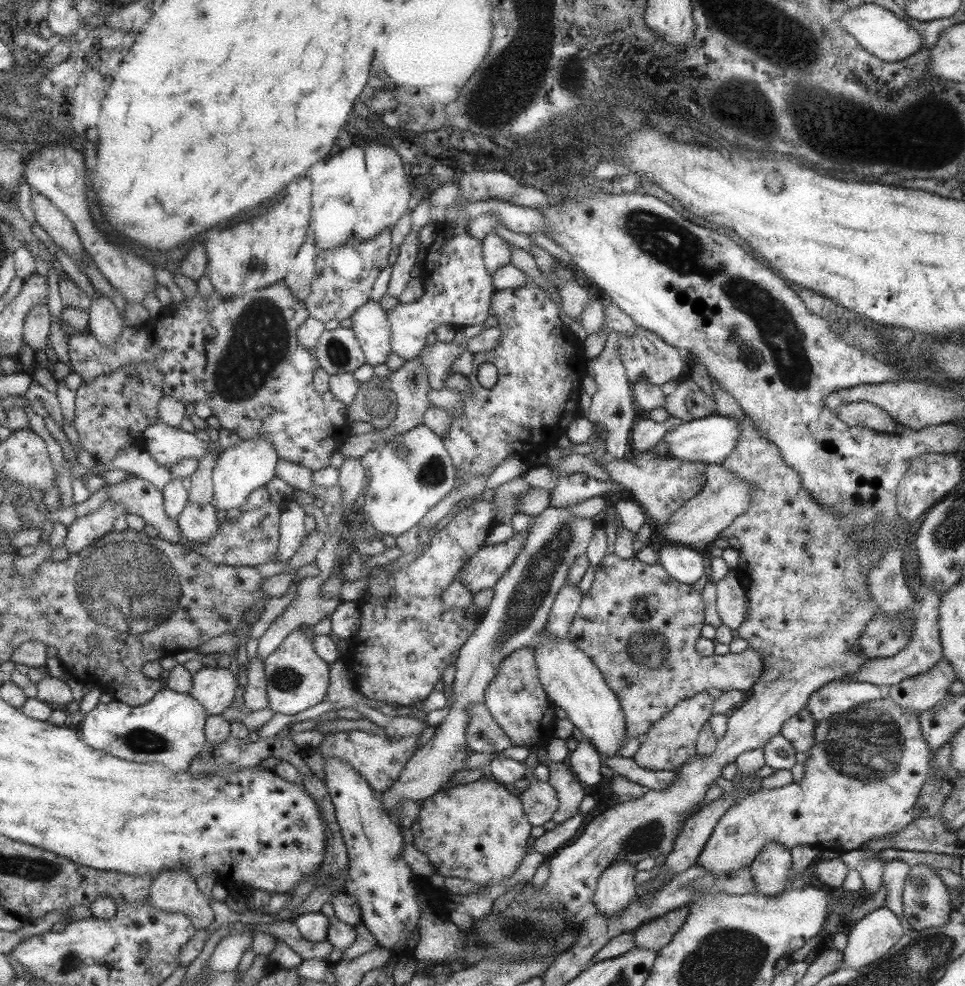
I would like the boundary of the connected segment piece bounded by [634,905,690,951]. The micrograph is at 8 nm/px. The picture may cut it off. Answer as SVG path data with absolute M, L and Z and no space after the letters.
M686 905L640 925L634 931L635 947L659 951L671 942L680 929L684 928L689 914Z

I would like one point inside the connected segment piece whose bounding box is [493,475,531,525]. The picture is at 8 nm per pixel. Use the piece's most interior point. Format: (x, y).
(506, 496)

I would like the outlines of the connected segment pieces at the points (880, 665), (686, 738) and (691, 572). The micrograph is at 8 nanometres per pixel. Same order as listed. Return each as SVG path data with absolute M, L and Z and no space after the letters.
M930 589L920 600L918 610L914 611L915 627L911 640L896 656L869 660L858 673L852 677L844 677L842 682L868 682L876 687L882 685L893 686L906 678L931 671L939 664L943 656L943 643L941 641L941 629L939 628L939 612L941 598Z
M707 691L678 703L666 716L655 723L633 756L644 770L679 771L689 760L696 757L696 740L702 726L711 718L715 699Z
M664 544L657 550L658 563L671 577L683 584L694 585L705 573L704 558L696 549L680 544Z

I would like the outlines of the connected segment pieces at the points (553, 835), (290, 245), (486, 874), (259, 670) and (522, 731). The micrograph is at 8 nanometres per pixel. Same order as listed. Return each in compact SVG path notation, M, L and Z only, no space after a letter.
M579 813L579 815L572 816L572 819L556 825L554 829L547 830L542 836L535 839L531 850L550 857L576 836L585 817L584 813Z
M304 178L294 192L288 190L288 194L268 208L266 212L258 216L253 216L250 220L240 222L228 230L222 230L214 238L208 240L206 252L208 255L208 274L215 292L224 298L239 297L248 294L250 291L258 291L259 288L269 287L279 280L283 280L288 272L291 260L297 255L300 246L304 244L308 224L311 224L312 218L312 182L310 178Z
M483 776L470 784L457 784L422 802L419 819L412 824L413 845L423 852L442 876L458 876L476 885L503 883L510 879L528 853L528 838L532 824L523 804L512 796L504 785L496 783L492 777Z
M257 654L247 662L248 686L245 688L243 699L245 705L253 711L269 706L264 664L264 660Z
M519 648L504 658L498 675L486 690L484 703L516 746L534 747L554 738L554 702L544 692L539 680L539 666L534 649Z

